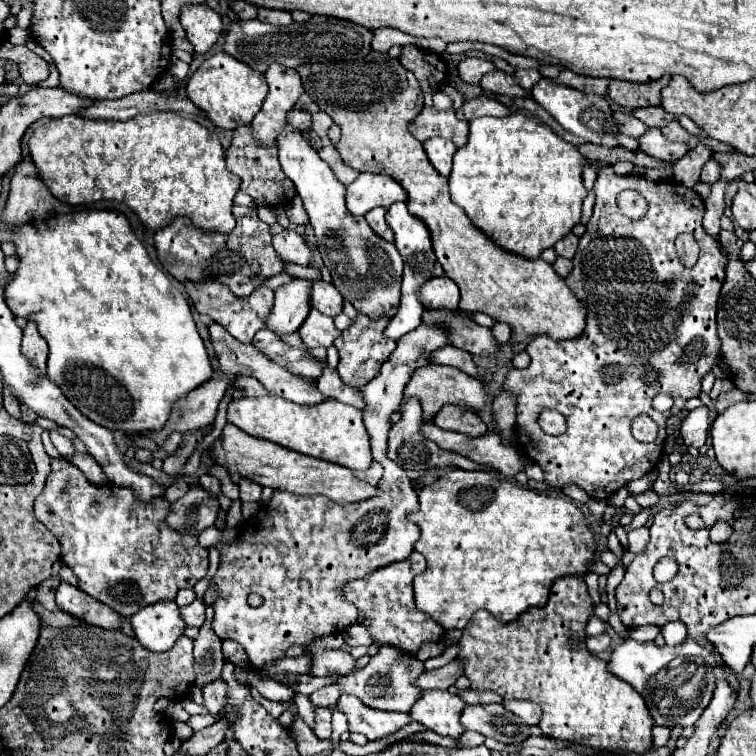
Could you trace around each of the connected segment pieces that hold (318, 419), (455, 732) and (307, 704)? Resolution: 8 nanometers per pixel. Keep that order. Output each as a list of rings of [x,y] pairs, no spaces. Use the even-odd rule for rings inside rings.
[[[273,394],[261,398],[233,398],[229,402],[227,420],[255,438],[265,438],[289,450],[323,458],[351,470],[367,470],[373,460],[363,412],[339,400],[329,398],[315,406],[299,406]]]
[[[427,690],[411,708],[411,718],[441,736],[459,738],[465,732],[459,722],[459,716],[465,706],[467,704],[451,692]]]
[[[297,694],[295,698],[293,698],[293,702],[297,704],[297,708],[299,708],[299,716],[313,728],[313,704],[311,704],[311,700],[309,700],[309,696],[303,696],[303,694]]]

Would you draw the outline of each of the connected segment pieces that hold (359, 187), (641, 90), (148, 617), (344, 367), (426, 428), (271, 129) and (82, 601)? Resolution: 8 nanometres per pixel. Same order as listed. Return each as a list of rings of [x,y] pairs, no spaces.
[[[361,174],[347,186],[347,208],[355,216],[365,216],[377,206],[389,208],[399,200],[407,200],[407,192],[385,174]]]
[[[669,76],[647,82],[647,84],[635,84],[625,80],[609,80],[609,98],[629,110],[635,108],[647,108],[647,106],[659,106],[661,104],[661,90],[669,84]]]
[[[161,600],[141,608],[131,616],[131,626],[137,640],[151,652],[171,650],[185,630],[179,606],[171,600]]]
[[[363,314],[357,316],[357,320],[341,332],[341,336],[335,340],[335,346],[339,350],[339,366],[337,372],[341,376],[341,380],[349,386],[357,386],[357,384],[367,384],[367,380],[377,376],[377,362],[385,362],[391,352],[395,350],[395,340],[387,340],[383,336],[383,326],[389,322],[387,316],[371,320]]]
[[[433,422],[421,424],[421,432],[427,440],[435,442],[439,448],[459,452],[461,456],[471,458],[473,462],[479,462],[479,464],[491,464],[507,478],[513,478],[527,464],[527,460],[515,448],[503,446],[499,442],[499,436],[493,432],[473,438],[467,434],[443,430]]]
[[[271,64],[265,72],[265,80],[269,84],[269,94],[261,112],[251,122],[251,132],[263,144],[273,144],[287,122],[287,112],[303,94],[303,86],[299,74],[281,64]]]
[[[61,582],[57,586],[57,606],[63,612],[83,620],[85,624],[99,626],[105,630],[119,630],[123,624],[123,616],[119,612],[115,612],[113,608],[105,606],[103,602],[91,598],[89,594],[81,592],[79,588],[69,586],[67,582]]]

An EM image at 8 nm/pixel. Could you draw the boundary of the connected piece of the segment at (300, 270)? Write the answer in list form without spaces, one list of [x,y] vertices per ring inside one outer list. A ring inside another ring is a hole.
[[[285,264],[283,268],[289,276],[293,278],[307,278],[307,280],[321,280],[321,274],[313,266],[295,266],[295,264]]]

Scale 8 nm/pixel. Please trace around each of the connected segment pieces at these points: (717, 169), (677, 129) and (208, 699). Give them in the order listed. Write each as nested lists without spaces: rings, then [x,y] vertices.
[[[711,158],[711,160],[703,166],[701,176],[699,176],[699,182],[713,184],[713,182],[717,182],[717,180],[719,180],[719,176],[721,176],[721,166],[719,166],[719,162],[717,162],[715,158]]]
[[[675,120],[671,124],[667,124],[665,128],[661,128],[661,132],[671,142],[687,142],[689,140],[689,132],[685,128],[681,128],[681,124]]]
[[[217,680],[215,684],[209,684],[203,690],[203,698],[205,698],[205,708],[209,710],[211,716],[221,714],[225,702],[227,702],[227,684],[225,680]]]

